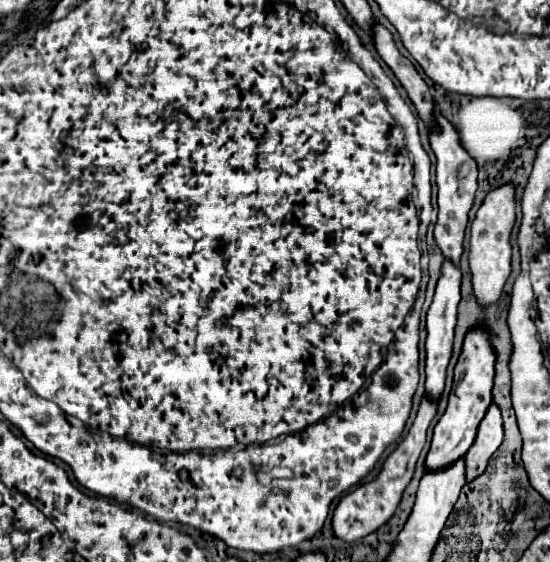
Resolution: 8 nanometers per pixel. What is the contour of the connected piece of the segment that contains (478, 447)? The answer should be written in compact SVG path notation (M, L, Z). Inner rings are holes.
M496 403L488 407L486 417L482 419L478 427L478 435L474 445L466 453L466 481L476 479L484 473L488 459L492 453L502 445L504 441L504 425L502 425L502 413Z

